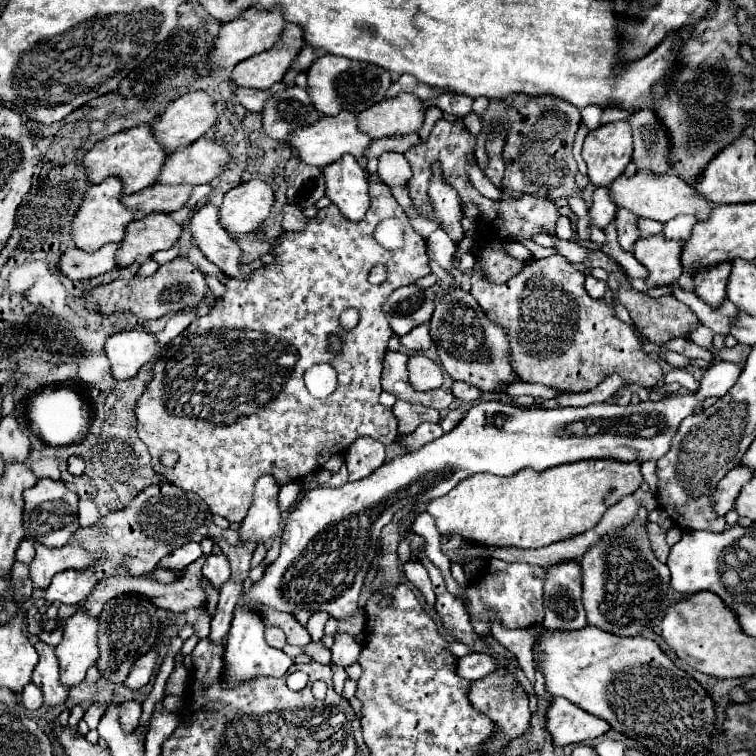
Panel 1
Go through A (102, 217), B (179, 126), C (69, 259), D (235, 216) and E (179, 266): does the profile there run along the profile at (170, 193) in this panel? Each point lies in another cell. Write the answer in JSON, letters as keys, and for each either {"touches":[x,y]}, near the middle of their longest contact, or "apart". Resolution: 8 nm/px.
{"A":{"touches":[127,207]},"B":"apart","C":"apart","D":"apart","E":"apart"}

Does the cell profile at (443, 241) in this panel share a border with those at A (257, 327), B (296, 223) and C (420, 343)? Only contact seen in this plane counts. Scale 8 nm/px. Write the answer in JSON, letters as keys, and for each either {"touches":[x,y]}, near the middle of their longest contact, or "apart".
{"A":{"touches":[426,250]},"B":"apart","C":"apart"}

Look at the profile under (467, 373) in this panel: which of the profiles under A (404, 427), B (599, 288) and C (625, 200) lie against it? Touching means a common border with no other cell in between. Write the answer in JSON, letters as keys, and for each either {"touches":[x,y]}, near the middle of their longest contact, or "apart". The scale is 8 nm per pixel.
{"A":"apart","B":"apart","C":"apart"}

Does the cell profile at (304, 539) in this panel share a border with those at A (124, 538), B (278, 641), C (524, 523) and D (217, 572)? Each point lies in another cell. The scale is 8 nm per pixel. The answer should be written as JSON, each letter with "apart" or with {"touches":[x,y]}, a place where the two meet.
{"A":{"touches":[232,616]},"B":{"touches":[267,642]},"C":{"touches":[534,470]},"D":"apart"}

